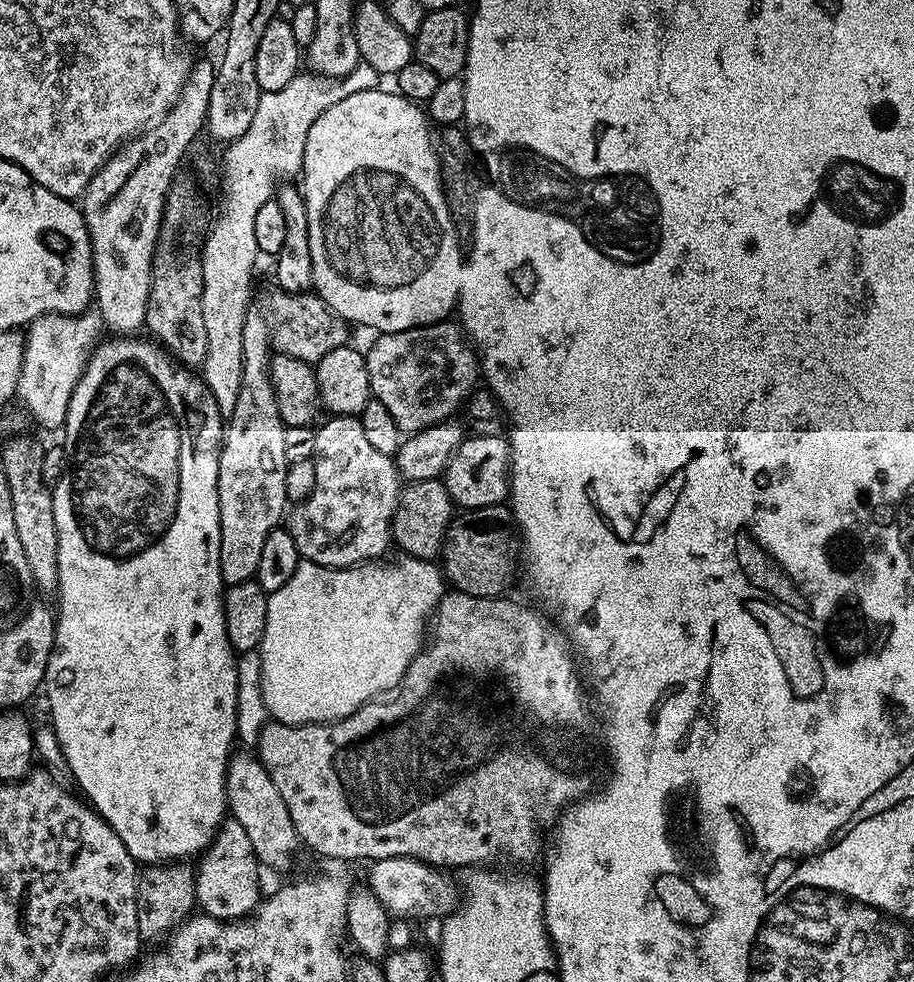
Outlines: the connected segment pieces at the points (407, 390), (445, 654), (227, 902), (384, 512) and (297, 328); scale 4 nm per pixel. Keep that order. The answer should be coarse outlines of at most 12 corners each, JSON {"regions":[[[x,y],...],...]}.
{"regions":[[[452,322],[386,332],[374,396],[401,433],[448,420],[477,387]],[[445,591],[387,698],[254,752],[328,860],[532,864],[593,791],[535,607]],[[225,819],[199,857],[205,916],[241,920],[256,909],[260,859]],[[359,418],[316,428],[314,490],[287,513],[303,559],[379,561],[402,479]],[[276,290],[273,353],[315,366],[349,343],[348,321],[311,291]]]}

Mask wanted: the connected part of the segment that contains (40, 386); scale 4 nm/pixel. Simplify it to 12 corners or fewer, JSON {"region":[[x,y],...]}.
{"region":[[51,312],[27,325],[17,397],[46,430],[103,319]]}

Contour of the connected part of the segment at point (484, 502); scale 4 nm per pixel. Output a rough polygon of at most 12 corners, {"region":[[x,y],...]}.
{"region":[[469,435],[444,468],[453,505],[509,499],[507,439]]}

